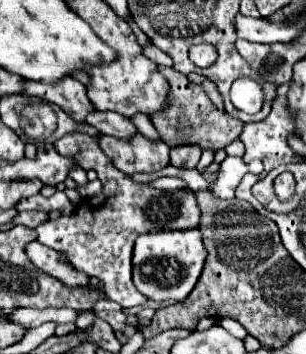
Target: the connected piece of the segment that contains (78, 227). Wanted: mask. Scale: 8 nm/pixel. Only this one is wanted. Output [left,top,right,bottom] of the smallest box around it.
[36,133,200,309]

